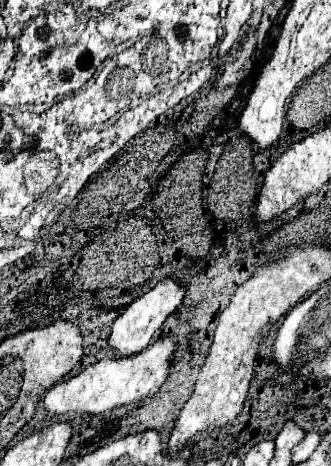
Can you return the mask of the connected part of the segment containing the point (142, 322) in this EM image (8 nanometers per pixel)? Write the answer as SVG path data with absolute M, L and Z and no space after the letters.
M166 278L166 280L158 282L148 294L140 296L138 300L134 300L114 320L112 332L110 332L110 338L108 338L110 348L114 348L116 352L120 352L122 356L130 356L130 354L142 352L150 344L154 332L164 324L164 320L180 308L180 304L184 300L184 294L186 294L186 286L180 284L176 278Z

